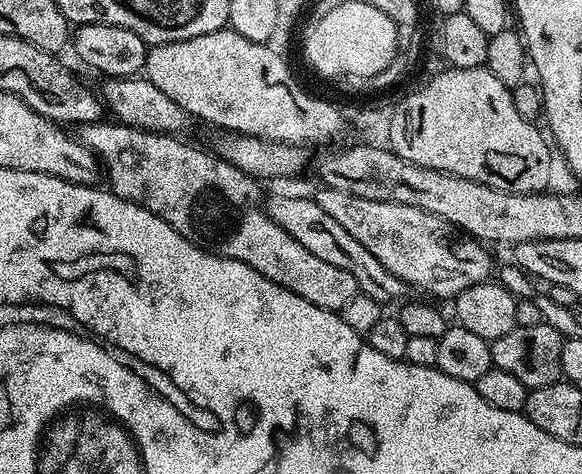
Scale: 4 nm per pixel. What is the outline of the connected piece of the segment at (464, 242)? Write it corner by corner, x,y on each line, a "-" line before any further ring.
322,187
319,192
316,198
320,209
344,225
344,229
348,229
348,233
352,233
352,237
356,237
356,241
360,241
388,273
396,273
409,288
419,287
430,295
453,297
491,278
490,255
486,252
489,250
454,224
412,205
368,201
331,187

